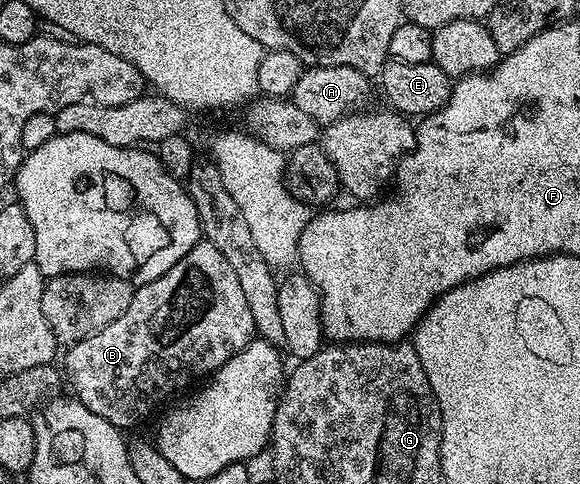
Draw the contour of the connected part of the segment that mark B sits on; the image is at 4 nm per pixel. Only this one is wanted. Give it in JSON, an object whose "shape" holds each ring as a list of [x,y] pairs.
{"shape":[[[202,239],[195,247],[191,247],[191,251],[187,251],[187,255],[183,255],[183,259],[179,259],[179,263],[175,263],[175,267],[171,267],[171,271],[159,275],[159,279],[155,279],[151,283],[136,286],[131,303],[127,303],[127,311],[123,311],[123,315],[119,315],[119,319],[115,319],[115,323],[107,323],[107,327],[103,327],[103,331],[95,331],[95,335],[87,335],[87,339],[79,339],[73,345],[68,346],[64,350],[63,377],[67,385],[69,381],[70,387],[73,388],[72,396],[81,401],[83,407],[87,407],[87,411],[95,411],[95,415],[99,415],[99,419],[107,419],[107,423],[111,423],[115,428],[128,431],[132,425],[139,424],[160,401],[167,400],[172,393],[179,392],[184,385],[191,384],[196,377],[208,378],[210,373],[223,367],[223,363],[227,363],[227,359],[235,356],[240,349],[246,349],[254,337],[250,308],[247,307],[246,296],[243,295],[243,290],[239,285],[238,276],[235,275],[235,271],[232,270],[231,264],[227,263],[222,252],[217,250],[211,242]]]}

